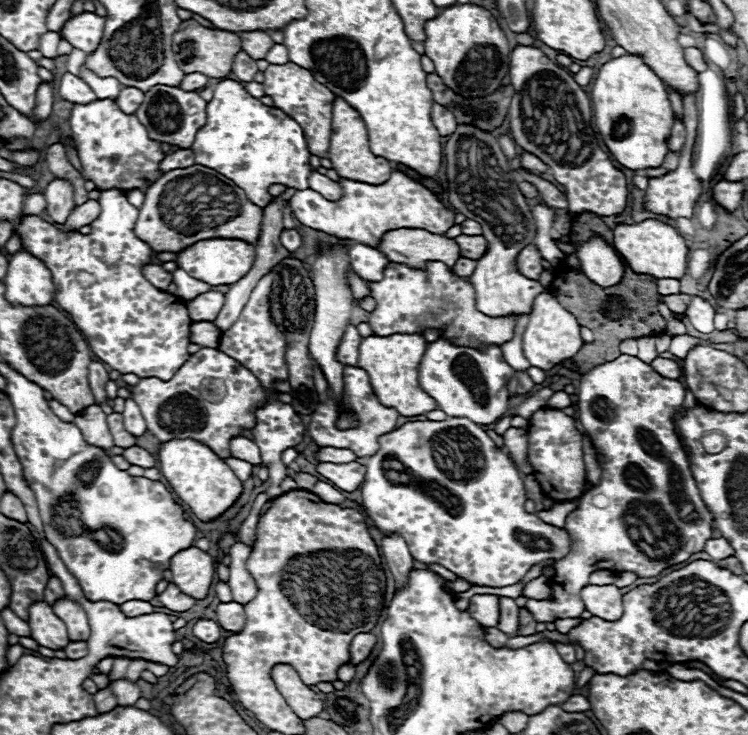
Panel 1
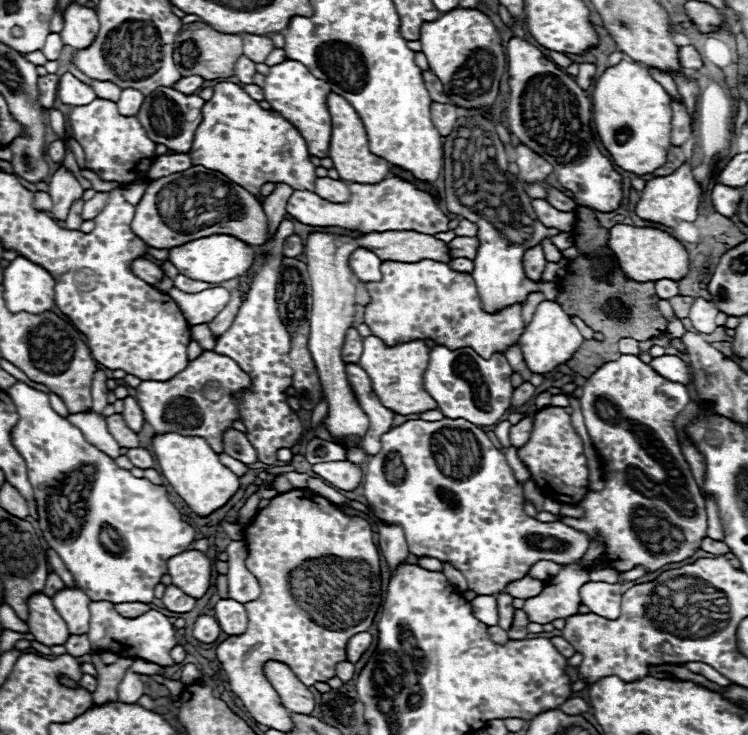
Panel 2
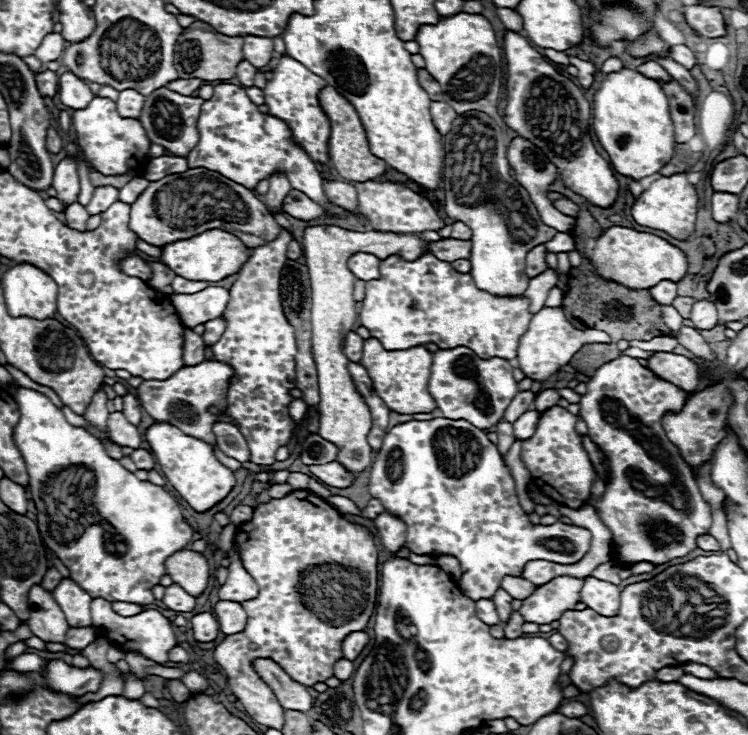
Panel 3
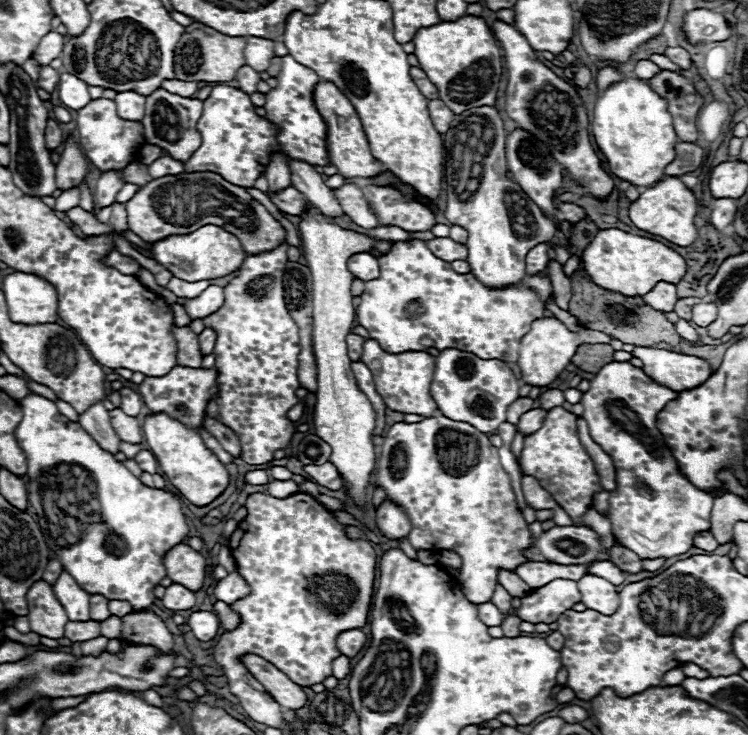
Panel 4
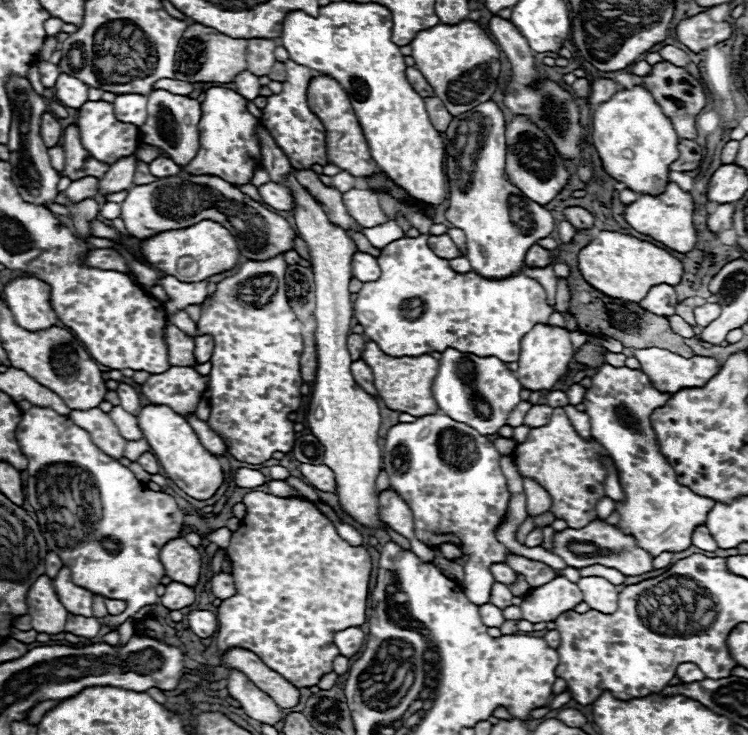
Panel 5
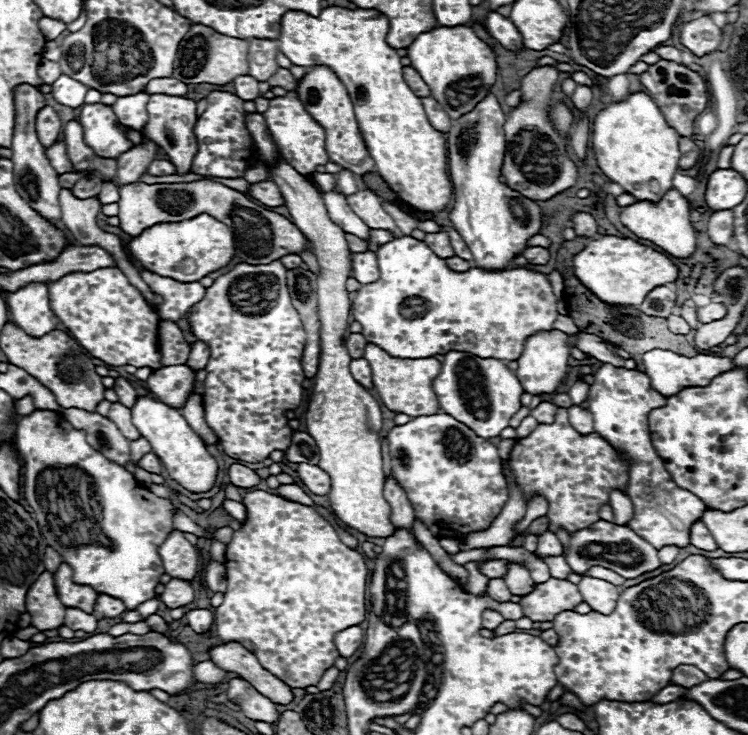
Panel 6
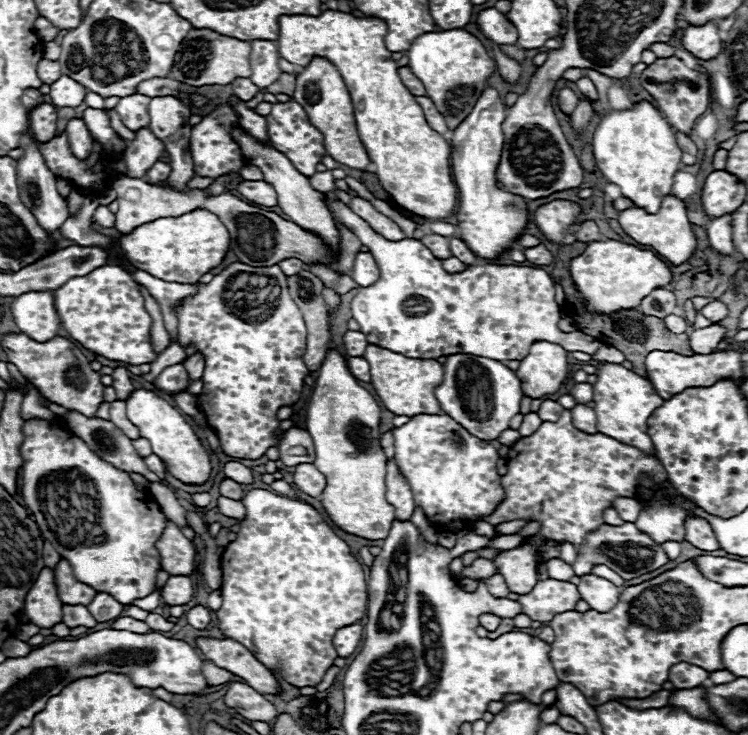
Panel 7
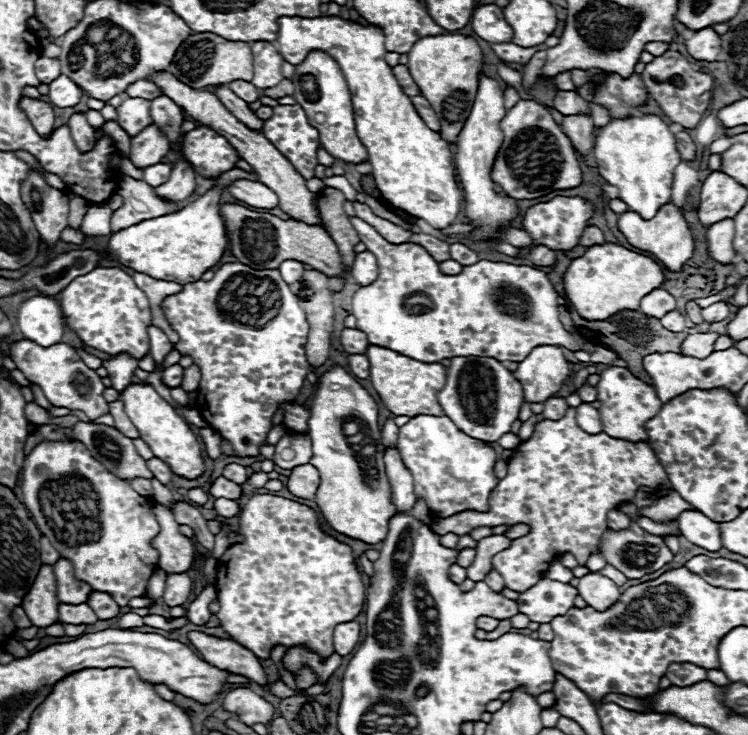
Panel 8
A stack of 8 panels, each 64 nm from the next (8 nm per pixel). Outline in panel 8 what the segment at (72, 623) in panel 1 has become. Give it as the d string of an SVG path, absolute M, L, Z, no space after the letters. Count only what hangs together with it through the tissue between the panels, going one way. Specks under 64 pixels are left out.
M58 560L58 564L52 566L56 576L56 588L58 588L58 600L64 604L82 604L88 600L92 588L88 584L82 584L74 576L74 566L70 560Z

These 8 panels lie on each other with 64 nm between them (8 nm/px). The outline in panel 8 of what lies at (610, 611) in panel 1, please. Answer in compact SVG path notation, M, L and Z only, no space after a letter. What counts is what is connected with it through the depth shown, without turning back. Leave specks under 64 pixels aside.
M590 572L580 578L578 594L586 600L588 606L592 606L600 612L610 608L620 598L618 586L612 580L602 578L602 574L598 574L598 572Z

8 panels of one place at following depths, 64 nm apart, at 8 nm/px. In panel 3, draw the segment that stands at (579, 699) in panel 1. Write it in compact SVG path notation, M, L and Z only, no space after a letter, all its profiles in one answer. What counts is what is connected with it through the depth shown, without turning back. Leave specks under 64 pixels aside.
M568 700L564 702L558 712L562 712L564 716L570 716L570 718L582 718L584 714L588 714L588 708L582 704L582 702L576 702L576 700Z

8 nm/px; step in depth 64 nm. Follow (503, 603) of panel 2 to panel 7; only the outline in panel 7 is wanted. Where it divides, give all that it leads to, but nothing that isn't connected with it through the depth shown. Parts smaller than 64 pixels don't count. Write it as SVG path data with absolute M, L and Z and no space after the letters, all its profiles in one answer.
M494 574L494 576L486 578L484 584L486 584L488 592L492 596L496 596L496 598L506 598L510 594L510 590L508 590L508 586L506 586L506 582L504 582L504 578L500 574Z

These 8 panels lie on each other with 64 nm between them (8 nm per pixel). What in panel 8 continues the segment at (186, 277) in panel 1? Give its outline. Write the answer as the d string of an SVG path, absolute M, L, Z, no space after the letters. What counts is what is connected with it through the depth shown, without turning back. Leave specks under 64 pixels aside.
M136 272L132 278L134 278L134 282L138 284L138 288L140 288L140 290L148 296L148 300L150 300L152 324L156 324L158 328L162 328L162 330L166 332L168 340L170 340L172 344L176 344L176 342L178 342L178 334L172 330L170 322L166 320L166 316L164 316L164 312L162 312L162 300L164 300L166 296L172 296L172 294L182 292L184 286L178 284L178 282L156 280L156 278L150 278L150 276L140 274L140 272Z

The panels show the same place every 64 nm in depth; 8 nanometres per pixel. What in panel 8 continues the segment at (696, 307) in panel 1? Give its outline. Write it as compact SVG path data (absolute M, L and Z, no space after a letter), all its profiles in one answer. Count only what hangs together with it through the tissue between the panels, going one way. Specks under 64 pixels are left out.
M716 302L716 304L710 304L710 306L702 308L702 318L706 322L720 322L728 314L730 314L730 310L728 310L728 304L726 302Z

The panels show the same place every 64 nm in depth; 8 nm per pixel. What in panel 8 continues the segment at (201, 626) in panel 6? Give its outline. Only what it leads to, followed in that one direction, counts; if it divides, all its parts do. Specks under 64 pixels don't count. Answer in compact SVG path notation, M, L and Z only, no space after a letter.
M206 586L206 588L202 590L202 594L188 606L186 616L188 616L188 620L190 620L192 624L204 626L204 624L210 620L212 612L208 610L208 604L212 602L214 596L216 596L216 588L214 588L214 586Z

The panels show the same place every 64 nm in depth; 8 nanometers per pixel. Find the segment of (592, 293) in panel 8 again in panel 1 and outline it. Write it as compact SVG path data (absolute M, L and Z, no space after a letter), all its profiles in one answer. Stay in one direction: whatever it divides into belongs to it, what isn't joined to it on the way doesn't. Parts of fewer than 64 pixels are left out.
M648 218L638 224L620 224L614 228L614 248L620 258L636 272L650 274L654 278L682 278L686 274L688 246L684 236L668 222Z

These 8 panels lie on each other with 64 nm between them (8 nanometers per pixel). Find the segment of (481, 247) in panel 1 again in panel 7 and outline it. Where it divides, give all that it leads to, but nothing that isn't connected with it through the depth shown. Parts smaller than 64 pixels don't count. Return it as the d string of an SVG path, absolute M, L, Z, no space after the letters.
M428 234L420 240L422 244L426 244L426 248L430 248L434 252L434 256L438 256L440 260L446 260L452 256L450 246L448 246L448 238L446 236L438 236L438 234Z

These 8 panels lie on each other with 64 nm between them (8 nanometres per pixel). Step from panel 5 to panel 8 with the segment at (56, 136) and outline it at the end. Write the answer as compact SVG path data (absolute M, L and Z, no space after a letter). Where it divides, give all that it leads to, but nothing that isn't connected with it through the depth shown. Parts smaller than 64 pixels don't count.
M22 98L20 100L20 108L26 112L26 116L32 122L34 130L42 138L46 138L46 136L52 134L52 130L54 130L54 110L52 110L52 106L48 102Z

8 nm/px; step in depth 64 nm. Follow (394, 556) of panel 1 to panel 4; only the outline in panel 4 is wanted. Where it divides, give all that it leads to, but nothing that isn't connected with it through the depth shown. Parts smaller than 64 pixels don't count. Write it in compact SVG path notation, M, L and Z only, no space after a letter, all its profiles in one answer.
M384 500L382 506L376 510L376 524L388 540L406 538L412 528L406 512L396 504L392 504L390 500Z

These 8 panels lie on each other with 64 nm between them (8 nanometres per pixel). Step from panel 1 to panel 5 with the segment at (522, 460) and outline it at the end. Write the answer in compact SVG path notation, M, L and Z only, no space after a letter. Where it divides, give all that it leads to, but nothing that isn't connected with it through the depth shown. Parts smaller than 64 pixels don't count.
M544 404L532 406L532 408L530 408L530 412L524 416L524 424L526 424L526 426L530 426L530 428L544 426L544 424L548 424L550 414L552 414L552 408L550 408L550 406L544 406Z

